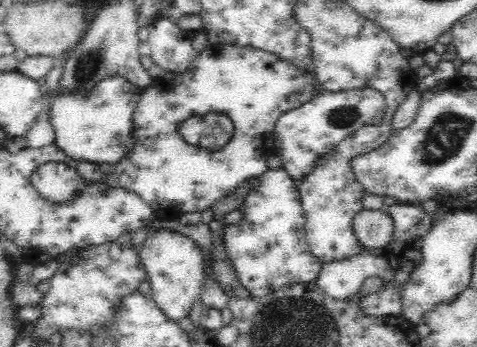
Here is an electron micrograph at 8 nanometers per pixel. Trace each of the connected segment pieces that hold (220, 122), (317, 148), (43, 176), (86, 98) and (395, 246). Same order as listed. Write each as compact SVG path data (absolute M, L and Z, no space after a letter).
M210 113L204 117L190 118L180 125L178 131L188 144L218 152L234 138L234 123L225 115Z
M372 88L321 92L300 108L286 112L275 126L275 145L283 162L283 169L293 178L302 179L314 170L320 156L338 144L357 128L380 122L386 108L384 95Z
M52 161L37 166L32 173L31 183L44 200L52 204L72 202L90 186L76 169L62 161Z
M110 76L102 82L98 82L89 94L80 96L64 96L64 98L54 98L52 102L52 126L55 130L55 145L60 147L66 155L76 160L88 161L99 164L107 162L114 164L133 147L132 140L132 114L138 100L138 87L130 84L125 78L120 76Z
M399 204L383 209L394 221L393 239L386 251L394 254L398 262L408 259L417 266L421 259L420 237L430 232L432 217L424 213L420 204Z

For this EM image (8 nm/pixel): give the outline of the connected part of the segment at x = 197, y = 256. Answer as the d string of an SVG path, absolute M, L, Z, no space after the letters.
M161 229L146 237L138 255L149 282L152 300L156 301L166 316L177 323L178 320L188 317L192 303L202 295L206 276L203 252L199 246L182 233Z

